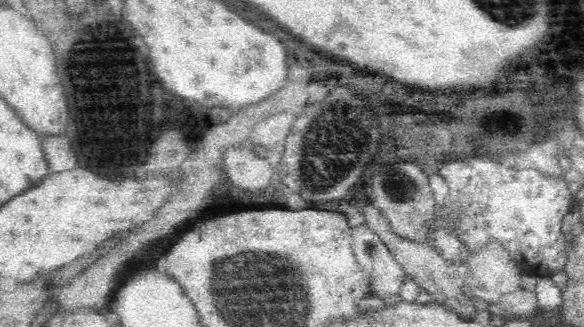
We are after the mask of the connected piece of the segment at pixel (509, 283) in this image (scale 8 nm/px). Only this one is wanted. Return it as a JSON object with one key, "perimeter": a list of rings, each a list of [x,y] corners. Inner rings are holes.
{"perimeter":[[[491,241],[479,251],[469,250],[464,263],[483,289],[499,291],[499,296],[521,289],[520,264],[499,241]]]}

